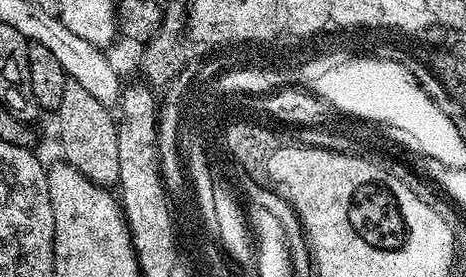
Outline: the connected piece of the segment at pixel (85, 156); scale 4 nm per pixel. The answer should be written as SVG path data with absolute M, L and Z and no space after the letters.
M67 81L64 85L64 97L60 100L60 109L56 113L58 131L62 134L61 158L71 163L80 173L84 173L84 177L104 188L117 184L120 177L120 127L119 124L114 124L110 111L111 108L96 101L96 97L92 97L92 93L84 89L84 85Z

